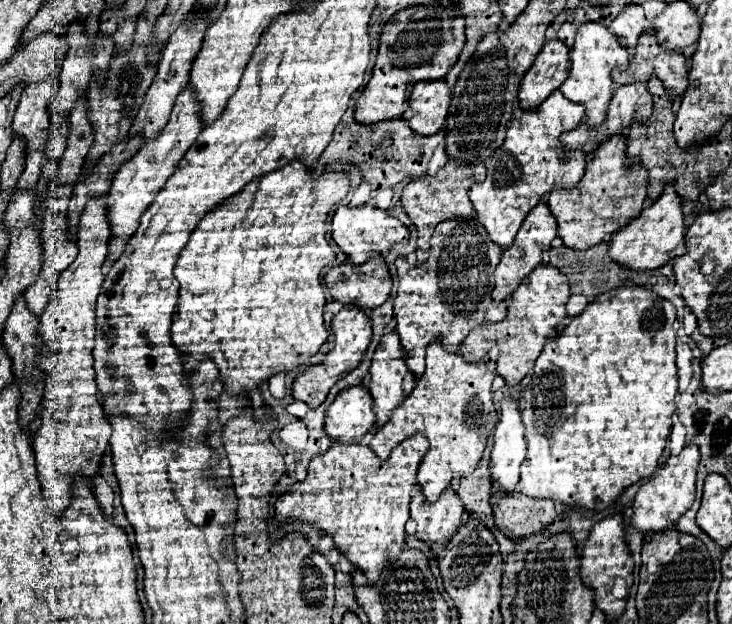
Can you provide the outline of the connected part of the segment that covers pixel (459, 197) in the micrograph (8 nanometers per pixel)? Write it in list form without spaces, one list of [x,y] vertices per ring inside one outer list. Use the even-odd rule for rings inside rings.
[[[448,160],[436,172],[436,176],[424,174],[424,176],[406,184],[400,200],[402,200],[406,214],[410,216],[412,224],[418,230],[418,250],[416,250],[418,262],[426,260],[428,240],[430,240],[438,222],[446,220],[446,218],[472,218],[474,216],[474,208],[468,198],[468,188],[470,188],[470,184],[474,184],[476,180],[482,180],[484,176],[486,176],[484,162],[482,164],[458,164],[456,160]]]

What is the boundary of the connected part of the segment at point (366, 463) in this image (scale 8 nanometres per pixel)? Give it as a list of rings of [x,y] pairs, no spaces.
[[[416,432],[414,436],[406,438],[402,444],[398,444],[388,460],[380,460],[374,450],[362,444],[346,444],[346,442],[332,442],[332,446],[324,454],[316,454],[310,460],[308,476],[302,482],[296,482],[290,492],[278,494],[276,498],[276,520],[284,522],[288,518],[302,518],[304,522],[314,524],[322,532],[330,534],[334,538],[334,544],[352,560],[354,566],[358,566],[370,584],[374,584],[382,572],[382,568],[388,566],[388,562],[396,560],[398,554],[404,548],[404,524],[410,518],[408,504],[416,486],[416,472],[422,456],[428,450],[428,440],[422,432]]]

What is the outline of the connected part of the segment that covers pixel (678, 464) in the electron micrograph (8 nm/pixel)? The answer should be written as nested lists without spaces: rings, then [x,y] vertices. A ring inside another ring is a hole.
[[[686,444],[678,456],[670,456],[666,464],[656,472],[654,478],[646,480],[636,498],[634,498],[634,516],[632,516],[632,526],[638,528],[644,534],[660,532],[674,528],[676,520],[692,506],[694,496],[696,496],[696,468],[698,468],[700,452],[692,444]]]

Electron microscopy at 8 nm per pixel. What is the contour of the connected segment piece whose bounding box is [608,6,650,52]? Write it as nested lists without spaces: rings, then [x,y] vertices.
[[[624,6],[622,12],[610,22],[610,32],[622,38],[622,44],[626,48],[630,48],[630,52],[634,50],[638,36],[650,28],[642,6]]]

